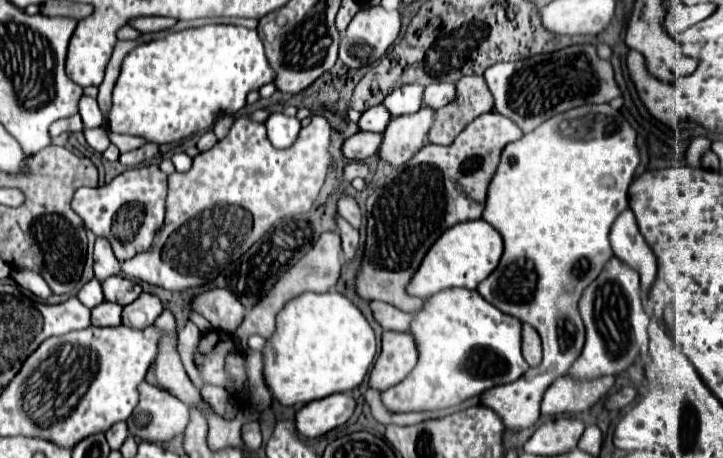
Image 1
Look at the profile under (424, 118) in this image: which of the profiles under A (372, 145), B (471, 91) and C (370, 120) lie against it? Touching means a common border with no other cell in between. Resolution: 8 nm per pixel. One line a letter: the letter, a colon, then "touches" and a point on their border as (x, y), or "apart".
A: touches (380, 144)
B: touches (430, 126)
C: touches (387, 125)

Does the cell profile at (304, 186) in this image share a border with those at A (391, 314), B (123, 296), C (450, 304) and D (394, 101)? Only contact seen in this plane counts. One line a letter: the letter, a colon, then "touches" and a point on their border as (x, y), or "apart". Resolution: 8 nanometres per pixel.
A: apart
B: touches (130, 277)
C: apart
D: apart

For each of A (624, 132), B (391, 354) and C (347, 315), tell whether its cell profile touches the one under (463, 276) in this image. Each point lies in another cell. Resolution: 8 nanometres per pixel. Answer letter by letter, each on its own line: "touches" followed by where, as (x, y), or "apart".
A: touches (502, 252)
B: apart
C: apart

